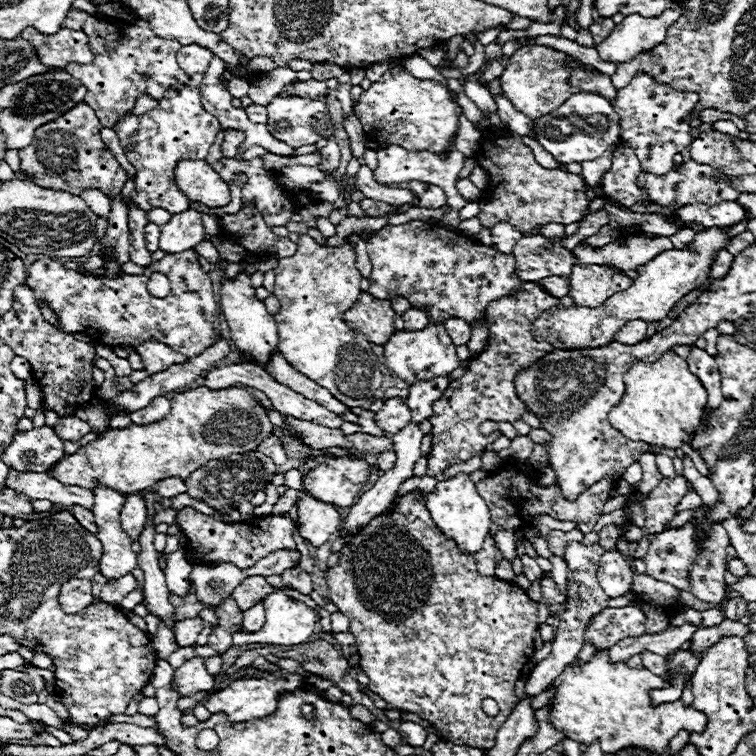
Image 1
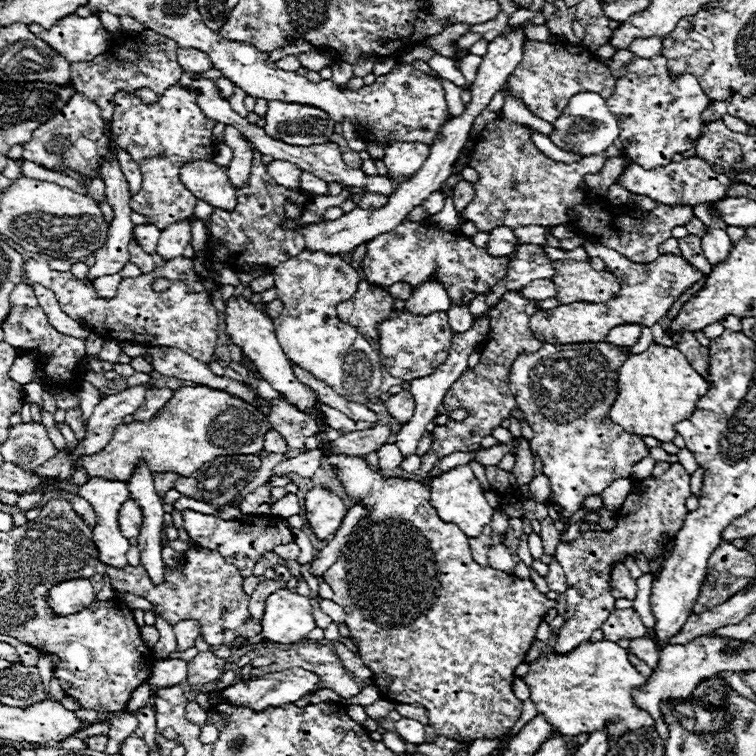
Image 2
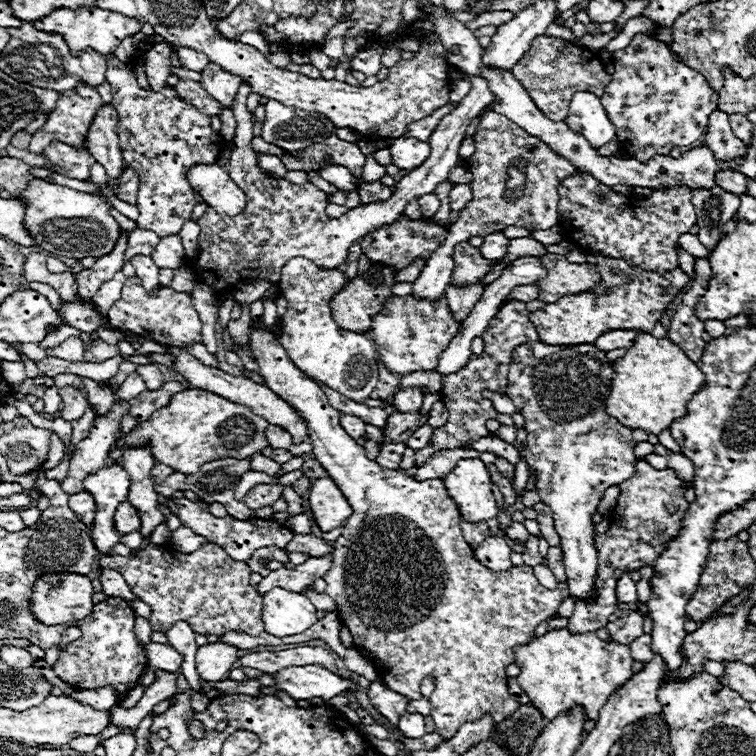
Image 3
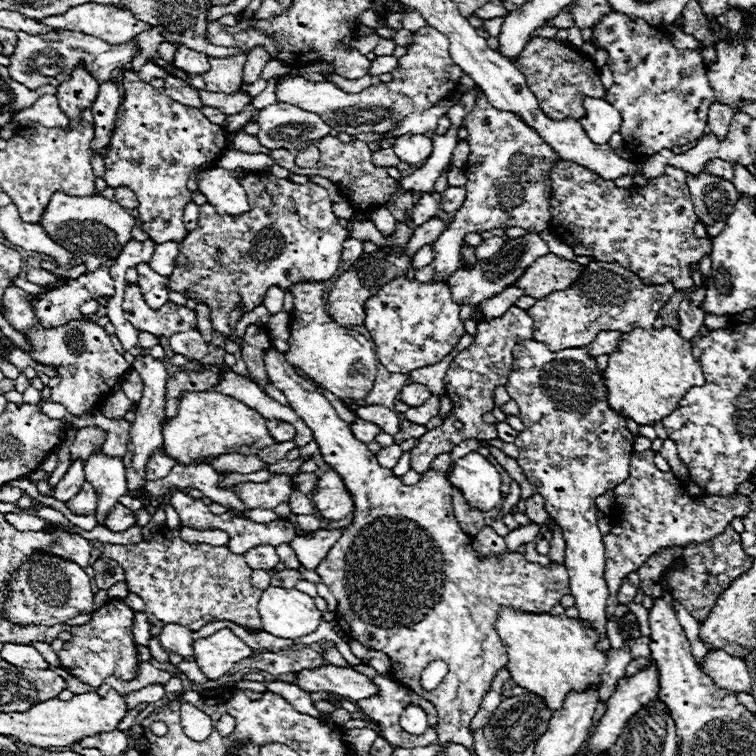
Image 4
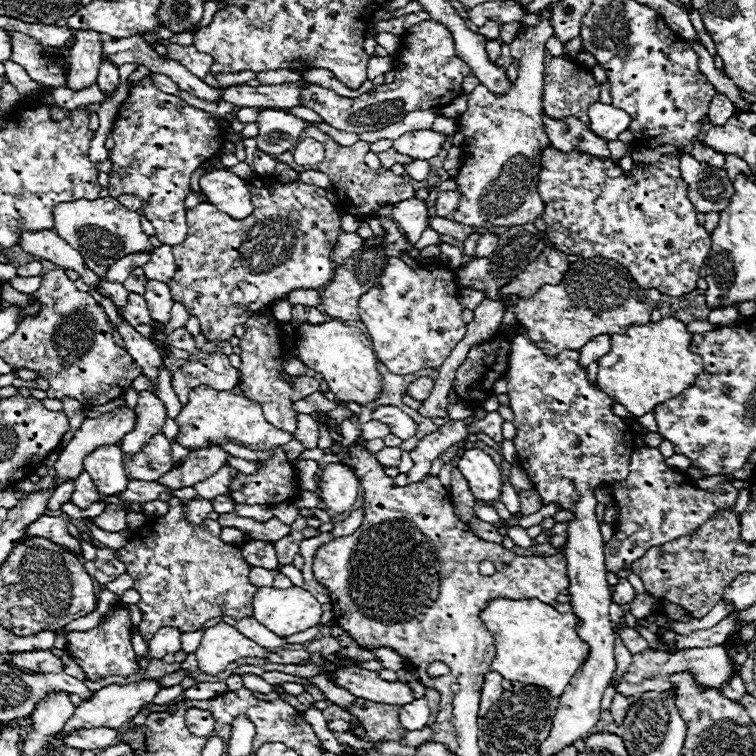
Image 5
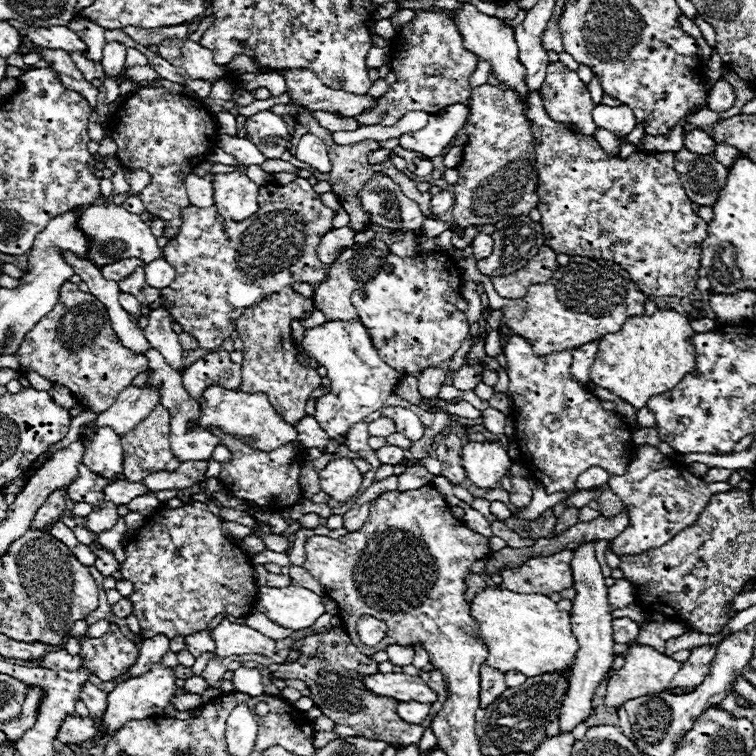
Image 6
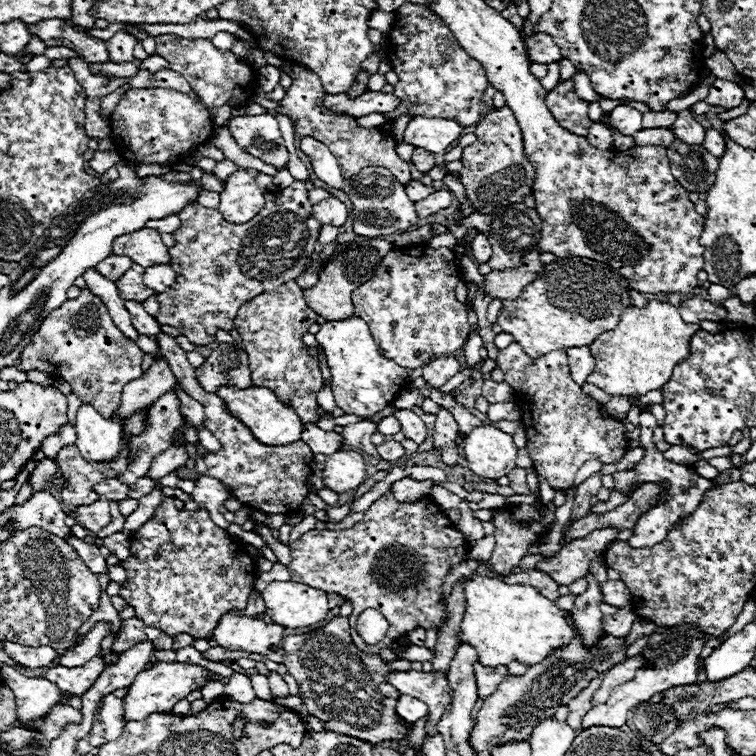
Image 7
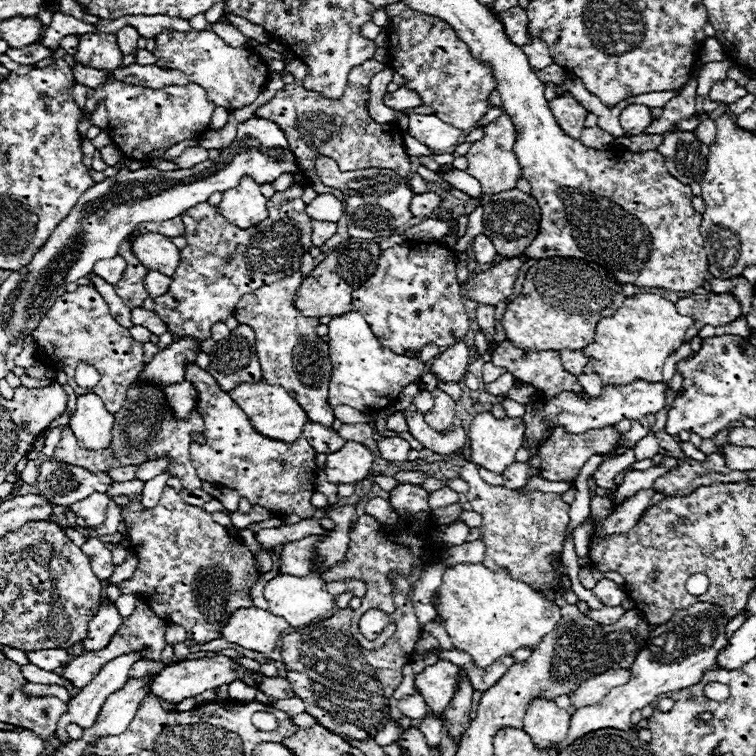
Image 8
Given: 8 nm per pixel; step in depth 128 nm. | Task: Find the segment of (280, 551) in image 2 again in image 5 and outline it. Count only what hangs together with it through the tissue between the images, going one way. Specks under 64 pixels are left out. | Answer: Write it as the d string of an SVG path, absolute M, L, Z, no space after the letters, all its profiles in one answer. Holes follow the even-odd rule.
M362 508L354 510L344 522L338 522L330 534L332 534L334 538L338 538L338 536L346 536L346 534L352 534L352 532L362 524L362 516L364 516L364 510L362 510Z

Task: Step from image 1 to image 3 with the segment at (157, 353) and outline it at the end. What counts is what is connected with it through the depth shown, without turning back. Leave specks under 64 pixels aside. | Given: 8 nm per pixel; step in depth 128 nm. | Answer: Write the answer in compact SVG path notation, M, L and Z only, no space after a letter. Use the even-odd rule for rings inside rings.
M168 348L166 354L176 358L174 364L170 366L170 370L178 372L180 376L184 376L184 378L190 382L190 386L202 388L202 390L210 390L210 392L214 392L214 394L218 394L218 396L224 396L224 398L228 398L228 400L232 400L232 402L236 402L236 404L250 406L250 408L254 410L254 414L266 418L268 424L280 426L282 430L290 432L294 444L300 444L300 442L304 442L304 440L308 438L308 426L306 426L306 422L296 414L296 410L294 410L288 402L284 402L282 398L278 398L278 394L274 394L274 392L268 390L266 386L256 384L256 382L252 382L250 378L244 378L244 376L232 376L232 374L226 374L226 372L222 372L222 370L218 370L218 368L204 366L200 360L196 360L192 354L188 354L188 352L182 350L182 348Z

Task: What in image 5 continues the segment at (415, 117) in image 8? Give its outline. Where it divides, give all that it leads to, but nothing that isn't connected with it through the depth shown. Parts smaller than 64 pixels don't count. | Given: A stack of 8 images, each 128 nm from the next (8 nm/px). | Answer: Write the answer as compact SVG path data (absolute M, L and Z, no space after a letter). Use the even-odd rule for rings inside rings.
M458 96L458 98L454 98L450 104L442 106L442 108L438 110L438 114L444 114L444 116L448 116L448 118L458 118L464 110L466 110L466 96ZM416 130L416 132L406 132L398 140L394 140L394 150L398 154L410 156L414 160L428 160L436 156L444 144L446 136L432 132L432 130Z

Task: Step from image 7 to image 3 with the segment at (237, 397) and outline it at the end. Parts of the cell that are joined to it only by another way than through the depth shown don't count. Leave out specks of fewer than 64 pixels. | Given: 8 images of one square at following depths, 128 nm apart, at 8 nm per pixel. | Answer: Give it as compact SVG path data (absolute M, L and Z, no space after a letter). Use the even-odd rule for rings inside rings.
M190 388L172 396L170 404L156 410L146 422L136 424L136 428L124 434L112 444L112 448L144 448L150 446L156 462L170 466L182 474L194 474L202 464L230 456L230 458L250 458L268 446L264 430L268 422L256 416L248 406L230 402L214 392Z

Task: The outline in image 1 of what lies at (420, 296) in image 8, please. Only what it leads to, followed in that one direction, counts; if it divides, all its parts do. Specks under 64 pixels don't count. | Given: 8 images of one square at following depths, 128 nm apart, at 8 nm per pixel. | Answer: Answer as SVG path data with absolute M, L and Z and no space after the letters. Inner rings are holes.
M428 324L424 330L418 332L406 332L400 330L384 344L384 364L390 370L394 378L400 378L404 382L418 382L418 380L430 380L438 376L446 376L452 370L460 368L460 360L456 356L456 346L450 342L450 336L446 334L442 324Z

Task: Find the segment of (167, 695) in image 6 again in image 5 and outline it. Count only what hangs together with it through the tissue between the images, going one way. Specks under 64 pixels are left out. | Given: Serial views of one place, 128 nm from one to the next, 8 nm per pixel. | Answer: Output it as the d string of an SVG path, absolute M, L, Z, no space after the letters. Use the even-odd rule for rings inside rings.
M140 680L128 686L120 686L120 684L110 684L106 688L100 688L94 692L92 698L82 700L80 706L76 706L74 714L68 718L64 730L58 734L58 740L68 738L70 734L74 734L80 728L100 728L100 726L110 726L114 730L120 730L130 718L134 718L140 712L140 706L150 702L156 694L158 694L160 686L158 680Z

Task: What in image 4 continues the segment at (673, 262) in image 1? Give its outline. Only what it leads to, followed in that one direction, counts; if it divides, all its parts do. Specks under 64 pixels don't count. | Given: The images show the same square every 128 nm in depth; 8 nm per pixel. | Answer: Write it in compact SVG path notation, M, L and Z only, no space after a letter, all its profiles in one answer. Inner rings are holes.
M593 260L586 266L586 270L578 278L578 282L574 282L572 288L554 292L548 298L538 300L532 308L528 308L530 318L534 318L534 340L544 342L546 346L550 346L550 350L558 352L558 350L564 350L564 348L588 346L590 342L594 342L594 338L602 330L630 332L634 328L652 328L656 318L658 318L658 312L664 306L664 302L668 302L674 292L676 292L676 288L674 288L672 282L666 282L666 284L646 284L640 276L636 276L634 272L626 270L620 264L606 264L606 262L602 262L602 266L600 266L599 262ZM646 286L652 286L654 290L646 292Z

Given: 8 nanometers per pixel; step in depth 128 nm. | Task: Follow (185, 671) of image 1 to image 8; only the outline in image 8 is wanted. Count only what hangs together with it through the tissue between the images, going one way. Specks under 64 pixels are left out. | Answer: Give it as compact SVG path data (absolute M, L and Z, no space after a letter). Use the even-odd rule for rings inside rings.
M260 608L236 610L226 622L220 638L254 652L272 652L282 632L288 628L284 618Z

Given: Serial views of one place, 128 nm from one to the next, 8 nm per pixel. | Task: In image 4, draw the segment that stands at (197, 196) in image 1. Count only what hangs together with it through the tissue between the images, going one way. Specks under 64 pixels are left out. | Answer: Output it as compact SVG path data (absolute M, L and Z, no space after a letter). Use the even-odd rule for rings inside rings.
M210 168L196 174L198 190L208 198L208 202L218 210L218 214L238 216L250 210L244 188L230 170Z

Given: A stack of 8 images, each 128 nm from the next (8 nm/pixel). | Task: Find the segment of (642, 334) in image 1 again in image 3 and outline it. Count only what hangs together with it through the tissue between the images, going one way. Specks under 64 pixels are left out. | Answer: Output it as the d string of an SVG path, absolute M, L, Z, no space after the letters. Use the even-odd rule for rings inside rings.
M610 330L606 334L602 334L594 344L600 348L600 350L614 350L614 348L630 348L636 340L638 332L636 330Z

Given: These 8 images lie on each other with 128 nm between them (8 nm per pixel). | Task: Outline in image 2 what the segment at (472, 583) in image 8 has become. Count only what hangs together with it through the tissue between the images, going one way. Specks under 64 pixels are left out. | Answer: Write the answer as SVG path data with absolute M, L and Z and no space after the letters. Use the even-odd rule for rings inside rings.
M584 642L578 650L566 656L538 658L532 664L532 672L526 674L526 684L530 686L530 700L536 704L562 736L592 734L596 730L606 730L608 740L616 742L626 732L634 732L644 726L654 726L654 718L640 710L632 700L632 690L646 684L648 678L642 676L630 662L628 652L616 642Z

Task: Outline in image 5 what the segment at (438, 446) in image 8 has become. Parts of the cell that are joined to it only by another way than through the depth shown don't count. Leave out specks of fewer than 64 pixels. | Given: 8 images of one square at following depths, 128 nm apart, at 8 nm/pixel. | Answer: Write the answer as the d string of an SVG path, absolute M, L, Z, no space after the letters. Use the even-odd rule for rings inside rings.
M378 406L374 412L372 412L372 418L386 424L390 428L390 432L402 440L414 436L416 432L416 424L414 420L404 414L400 408L396 406Z

